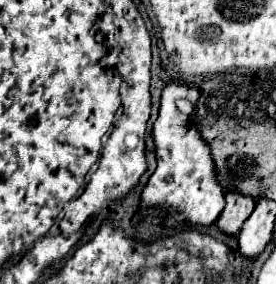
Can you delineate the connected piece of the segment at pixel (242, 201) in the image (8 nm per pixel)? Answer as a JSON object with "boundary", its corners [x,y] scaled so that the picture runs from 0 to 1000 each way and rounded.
{"boundary":[[[819,680],[819,729],[790,771],[790,806],[833,835],[862,835],[884,778],[920,743],[920,708],[906,694],[862,694],[862,680]]]}

